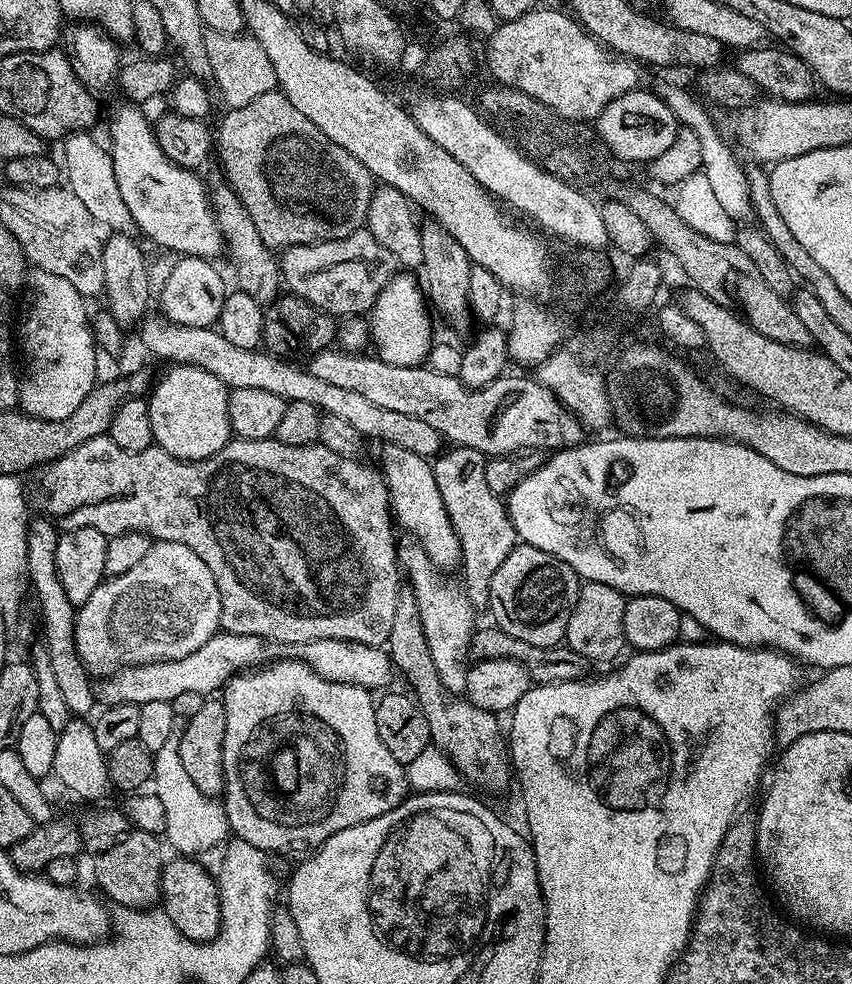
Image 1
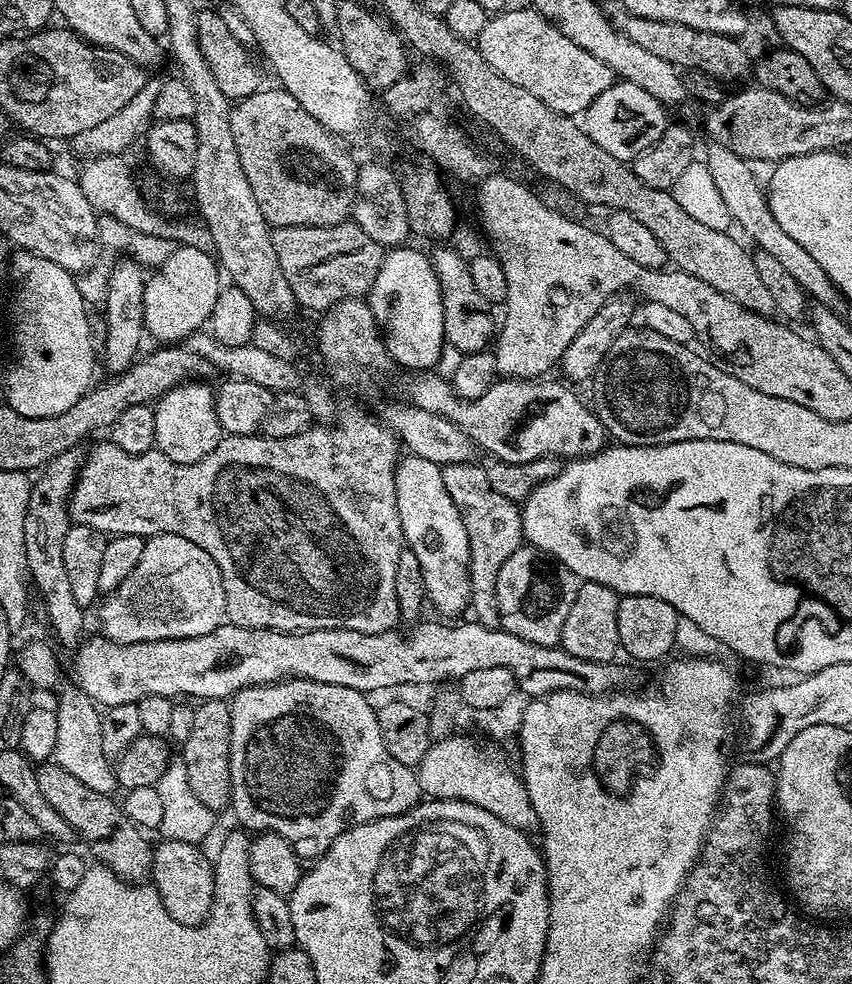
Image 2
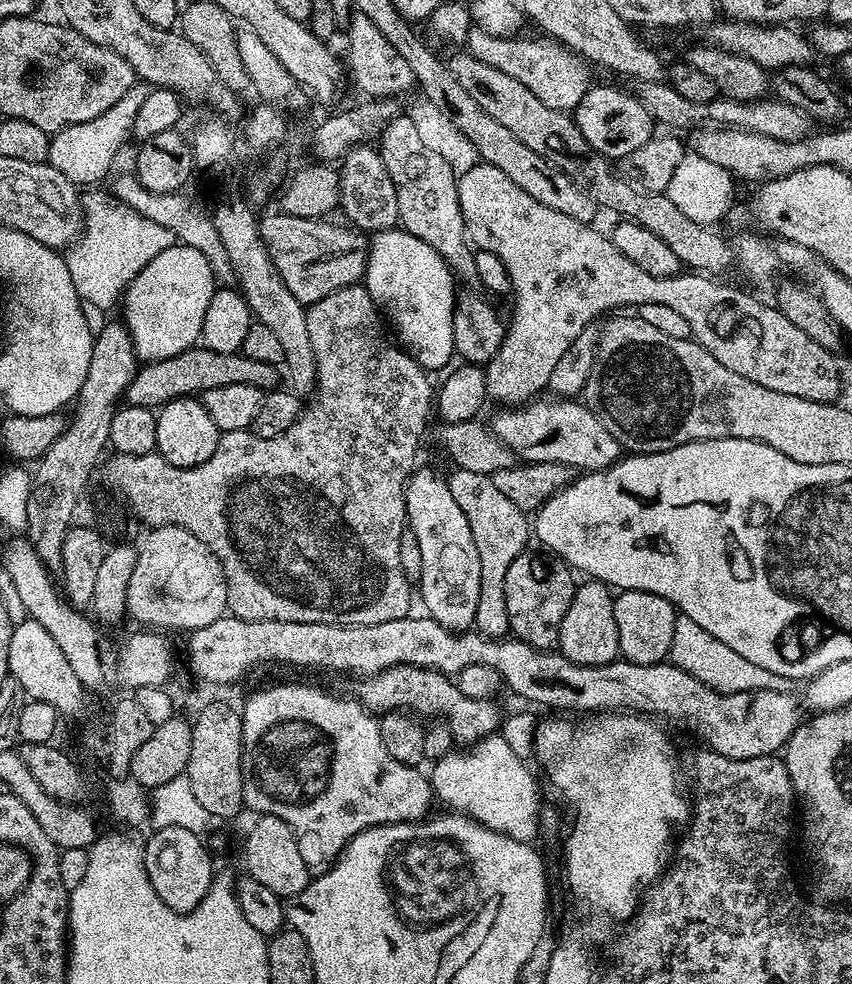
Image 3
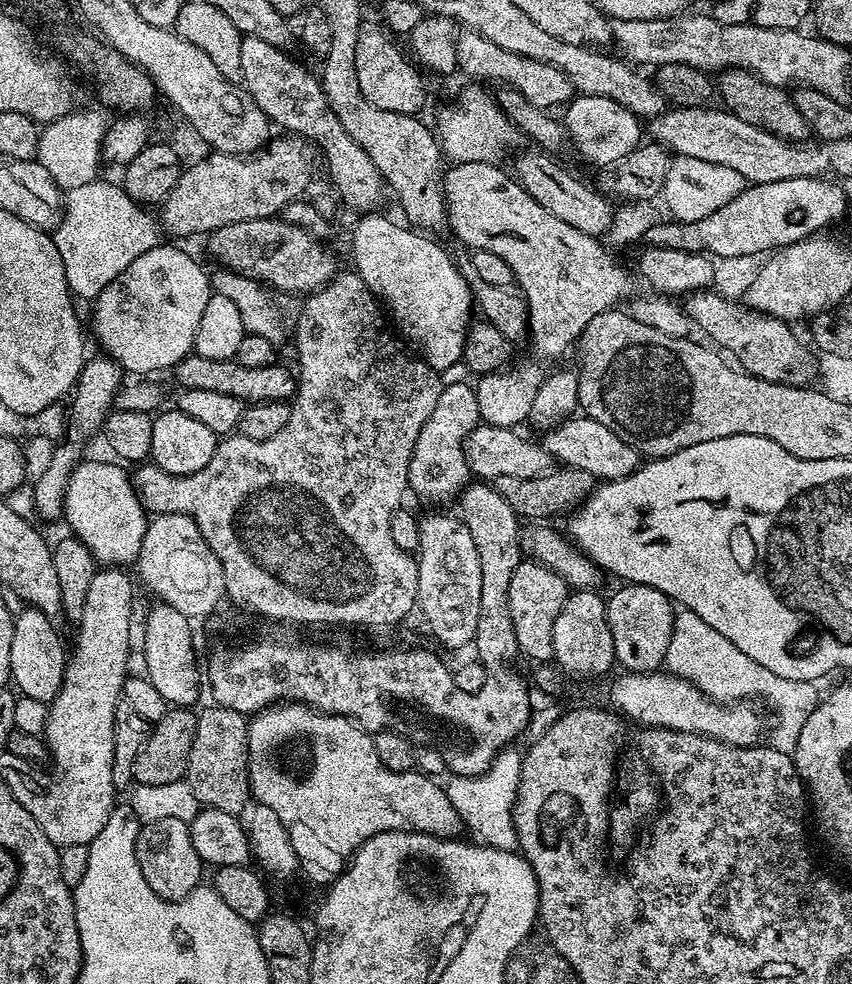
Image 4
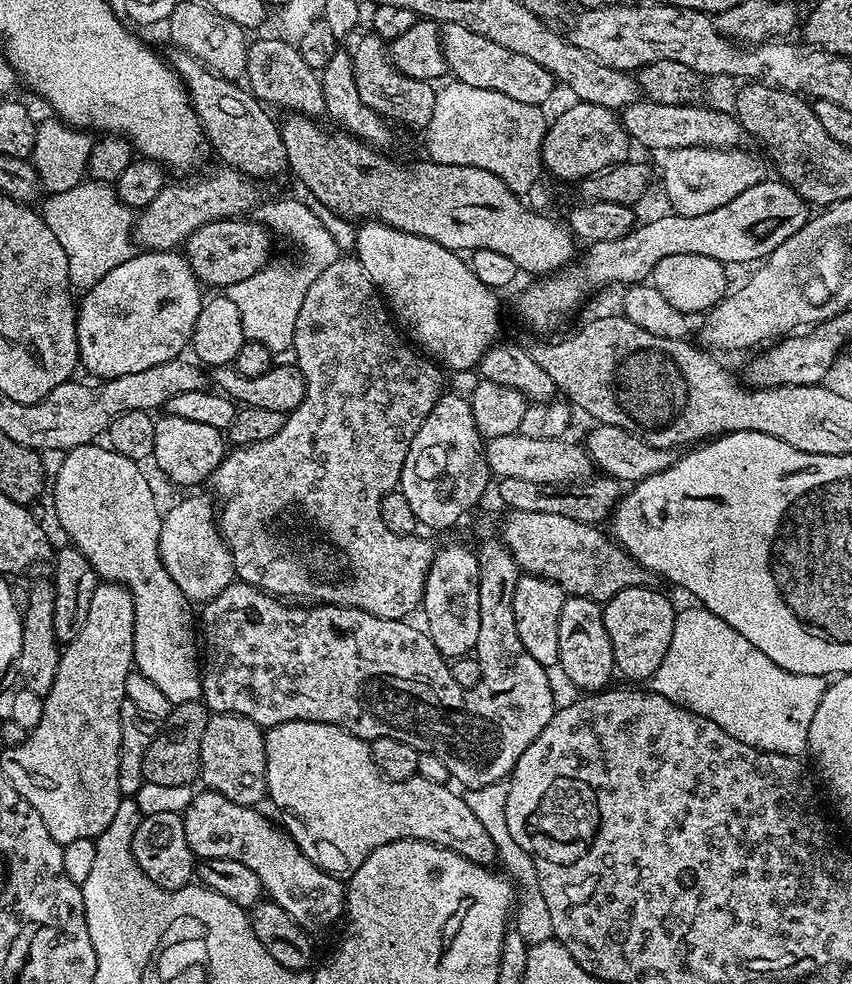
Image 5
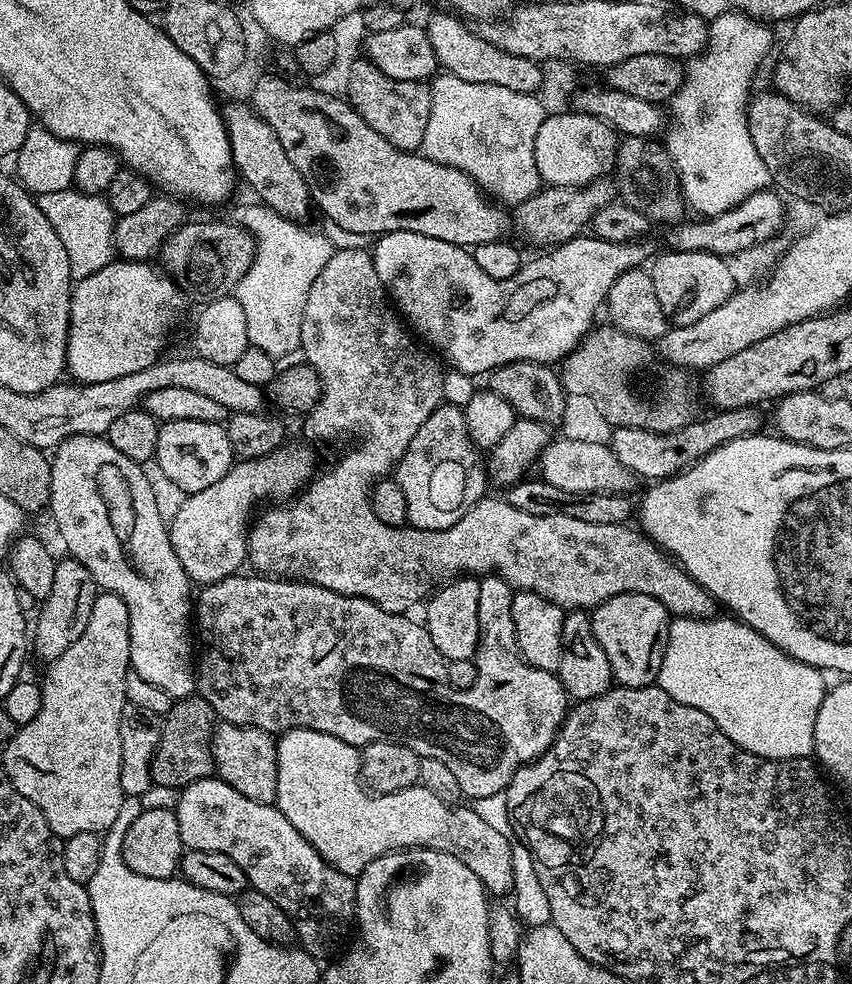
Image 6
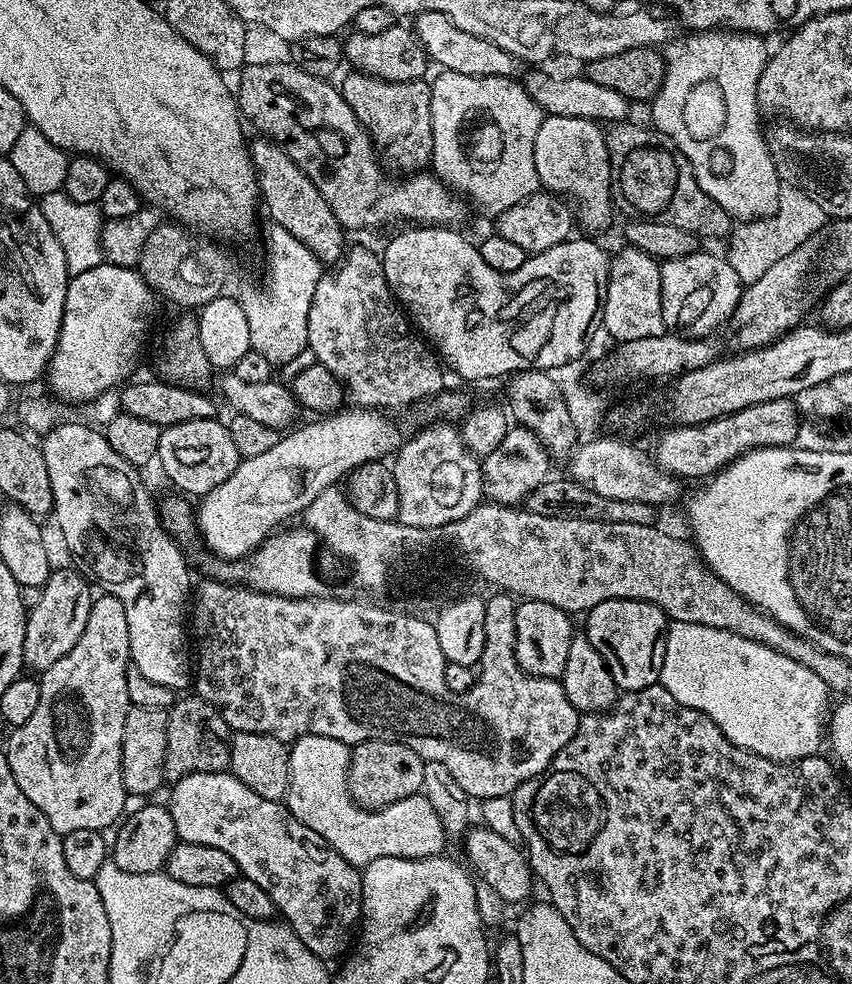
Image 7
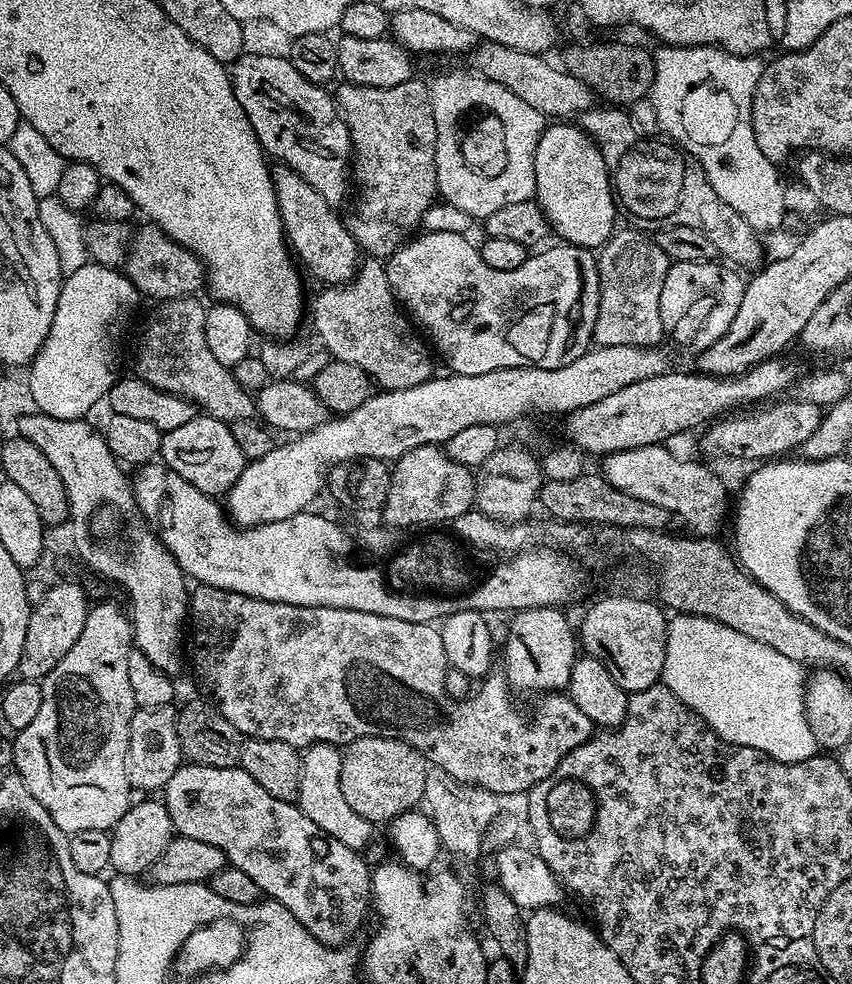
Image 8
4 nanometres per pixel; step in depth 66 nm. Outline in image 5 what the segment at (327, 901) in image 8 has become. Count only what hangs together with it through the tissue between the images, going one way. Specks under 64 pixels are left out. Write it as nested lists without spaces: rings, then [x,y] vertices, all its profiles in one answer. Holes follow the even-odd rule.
[[[200,790],[193,795],[190,806],[182,815],[186,842],[190,842],[193,856],[200,860],[234,858],[234,862],[242,862],[242,866],[254,870],[267,899],[282,906],[282,910],[286,910],[305,932],[317,934],[345,915],[345,885],[314,866],[287,831],[280,826],[275,828],[260,810],[230,802],[230,798],[217,792]]]

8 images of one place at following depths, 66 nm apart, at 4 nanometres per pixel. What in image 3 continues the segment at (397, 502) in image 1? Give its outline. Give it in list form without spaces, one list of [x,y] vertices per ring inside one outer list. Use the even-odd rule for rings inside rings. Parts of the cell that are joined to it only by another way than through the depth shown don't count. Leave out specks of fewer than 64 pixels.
[[[423,466],[407,477],[404,488],[404,512],[408,515],[407,527],[418,538],[422,550],[422,578],[418,581],[418,596],[424,599],[423,611],[446,630],[469,631],[476,623],[478,590],[482,570],[478,567],[478,550],[466,514],[454,502],[447,479]]]

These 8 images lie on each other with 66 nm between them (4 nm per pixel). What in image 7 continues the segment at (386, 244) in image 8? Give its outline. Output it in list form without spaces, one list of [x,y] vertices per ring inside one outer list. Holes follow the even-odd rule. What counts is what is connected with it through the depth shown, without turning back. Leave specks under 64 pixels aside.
[[[349,71],[344,81],[339,81],[338,87],[342,98],[346,98],[346,106],[354,110],[358,122],[368,131],[372,146],[376,149],[379,159],[389,169],[397,168],[400,174],[415,174],[429,167],[432,158],[432,123],[430,122],[430,94],[429,81],[411,80],[410,82],[386,82],[361,72]]]

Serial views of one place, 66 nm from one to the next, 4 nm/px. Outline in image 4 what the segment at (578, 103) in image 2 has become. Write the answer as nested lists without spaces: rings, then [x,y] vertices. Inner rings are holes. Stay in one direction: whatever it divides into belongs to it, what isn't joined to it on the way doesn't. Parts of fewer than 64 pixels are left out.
[[[467,30],[461,31],[456,37],[456,62],[459,71],[465,72],[468,76],[473,76],[473,81],[497,80],[497,85],[507,86],[520,92],[526,102],[534,106],[548,110],[551,104],[567,105],[574,95],[572,83],[554,66],[546,62],[540,62],[534,58],[526,58],[522,54],[514,54],[510,50],[502,50],[502,46],[494,46],[486,38],[482,38],[476,32]]]

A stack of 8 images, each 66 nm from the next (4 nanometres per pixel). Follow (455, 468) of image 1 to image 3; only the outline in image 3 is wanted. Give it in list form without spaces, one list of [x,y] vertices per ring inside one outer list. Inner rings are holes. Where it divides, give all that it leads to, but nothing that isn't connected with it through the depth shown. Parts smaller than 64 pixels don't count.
[[[456,468],[453,473],[453,476],[447,477],[450,494],[454,494],[454,502],[458,502],[462,514],[466,514],[466,522],[470,522],[470,534],[474,534],[474,546],[478,550],[478,567],[482,570],[474,628],[484,636],[504,638],[510,632],[504,586],[506,570],[510,570],[510,562],[514,562],[514,558],[529,547],[530,520],[525,512],[514,506],[514,502],[510,502],[510,498],[505,498],[495,488],[491,476],[461,468]]]

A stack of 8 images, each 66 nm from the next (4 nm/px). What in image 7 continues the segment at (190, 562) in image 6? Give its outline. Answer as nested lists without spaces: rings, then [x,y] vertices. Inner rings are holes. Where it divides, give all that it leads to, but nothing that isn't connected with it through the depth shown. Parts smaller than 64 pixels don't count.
[[[353,407],[352,412],[344,412],[345,410],[337,410],[331,414],[325,415],[323,418],[316,418],[313,424],[301,423],[299,426],[293,427],[291,430],[285,431],[281,435],[278,443],[270,450],[265,450],[263,454],[258,454],[254,458],[243,458],[240,465],[234,470],[234,474],[230,474],[230,478],[226,478],[226,482],[222,482],[222,486],[214,486],[214,490],[210,490],[198,504],[198,511],[196,512],[196,522],[198,525],[199,535],[204,535],[204,544],[216,556],[221,556],[219,559],[224,562],[238,562],[249,553],[258,547],[263,540],[267,540],[273,532],[277,531],[278,526],[283,520],[288,520],[291,516],[299,517],[310,506],[310,502],[314,502],[314,498],[318,498],[318,494],[322,494],[322,490],[339,485],[342,478],[347,477],[349,474],[356,471],[356,469],[369,464],[372,460],[383,461],[385,458],[391,457],[396,449],[404,443],[406,436],[405,433],[400,433],[400,428],[391,420],[391,415],[385,414],[383,411],[374,408],[358,408]]]

